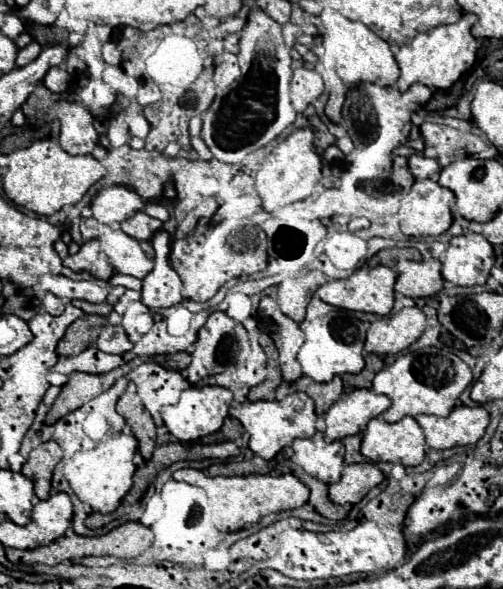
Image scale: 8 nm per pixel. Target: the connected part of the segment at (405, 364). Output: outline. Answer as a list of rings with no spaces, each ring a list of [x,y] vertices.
[[[424,348],[418,352],[408,352],[398,356],[398,360],[374,376],[372,392],[384,394],[392,400],[392,406],[382,414],[386,422],[398,422],[404,416],[434,414],[448,416],[456,406],[460,394],[470,386],[472,370],[452,352]]]

